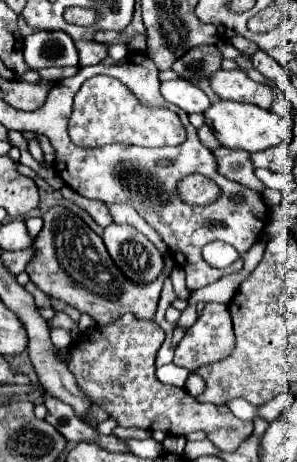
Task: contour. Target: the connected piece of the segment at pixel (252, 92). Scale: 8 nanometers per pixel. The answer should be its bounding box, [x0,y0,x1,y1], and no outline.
[210,70,274,110]

